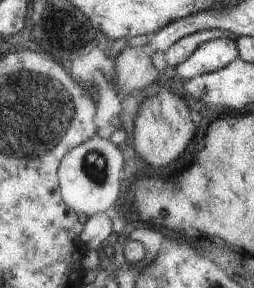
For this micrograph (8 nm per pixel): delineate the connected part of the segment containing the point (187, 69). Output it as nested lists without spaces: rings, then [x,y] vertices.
[[[216,38],[201,43],[182,63],[176,66],[176,76],[186,80],[222,69],[237,58],[234,39]]]

